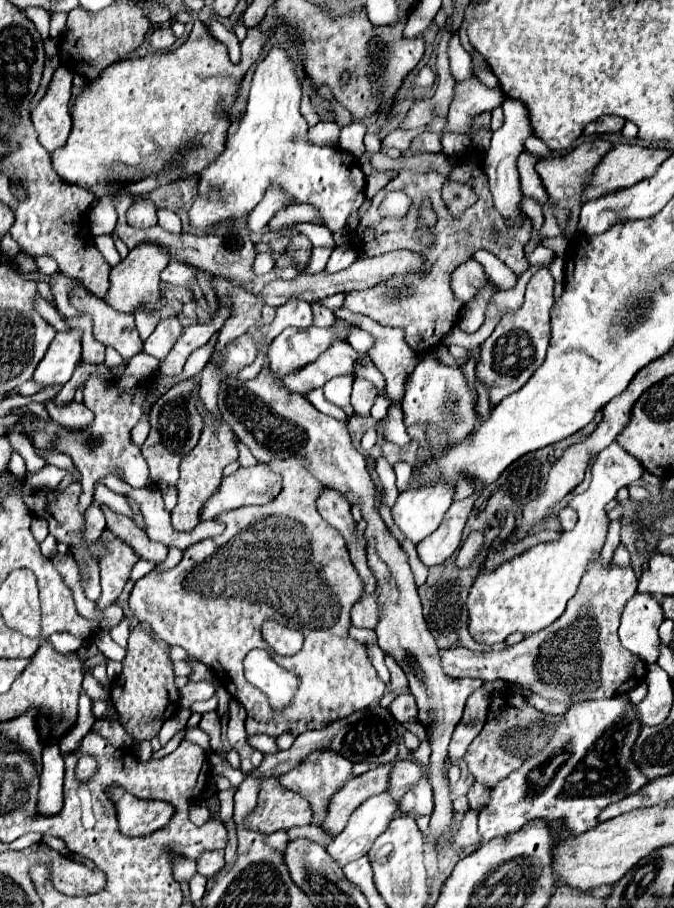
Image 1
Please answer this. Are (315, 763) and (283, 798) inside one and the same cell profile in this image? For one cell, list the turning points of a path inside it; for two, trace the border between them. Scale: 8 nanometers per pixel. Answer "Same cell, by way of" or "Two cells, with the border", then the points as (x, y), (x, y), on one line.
Two cells, with the border (279, 778), (281, 785), (283, 785), (283, 787), (300, 793), (309, 802), (312, 811), (311, 824)

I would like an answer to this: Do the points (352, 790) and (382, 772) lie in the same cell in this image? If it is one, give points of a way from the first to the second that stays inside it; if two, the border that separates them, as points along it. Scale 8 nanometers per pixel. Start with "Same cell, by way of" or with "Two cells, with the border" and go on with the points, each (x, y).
Same cell, by way of (374, 789)

